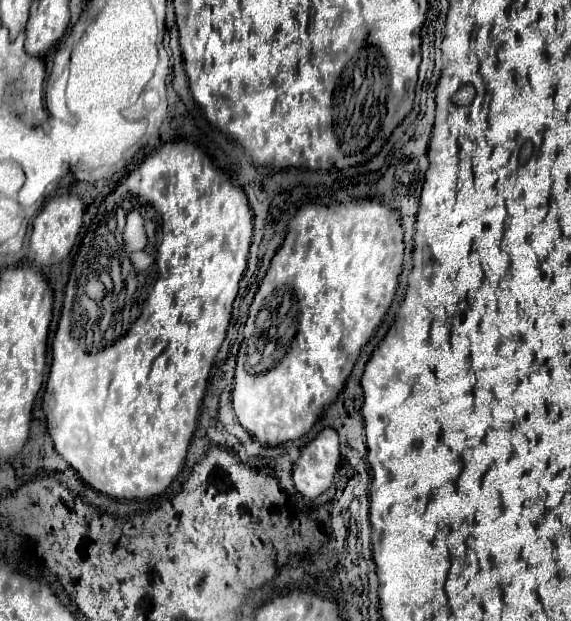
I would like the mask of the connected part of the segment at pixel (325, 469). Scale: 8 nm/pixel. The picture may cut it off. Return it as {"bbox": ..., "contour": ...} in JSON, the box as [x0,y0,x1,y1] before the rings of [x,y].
{"bbox":[294,427,340,499],"contour":[[[324,427],[308,445],[300,449],[300,457],[294,463],[294,485],[304,499],[316,499],[322,495],[340,465],[338,433],[334,427]]]}

